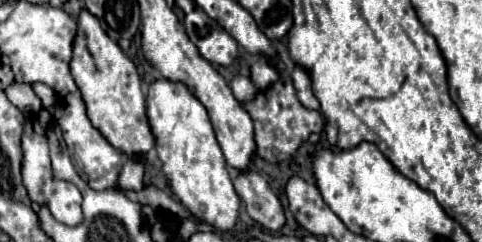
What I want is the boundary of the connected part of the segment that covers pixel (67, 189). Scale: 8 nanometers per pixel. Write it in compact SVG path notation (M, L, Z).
M27 118L25 120L23 132L21 132L21 152L23 152L23 160L21 160L21 180L23 180L23 186L27 188L27 194L29 194L31 202L37 202L41 206L47 206L51 210L53 218L57 222L61 222L61 224L67 224L67 226L81 224L83 222L81 192L73 184L69 184L65 180L57 180L53 176L45 128L39 124L37 118Z

